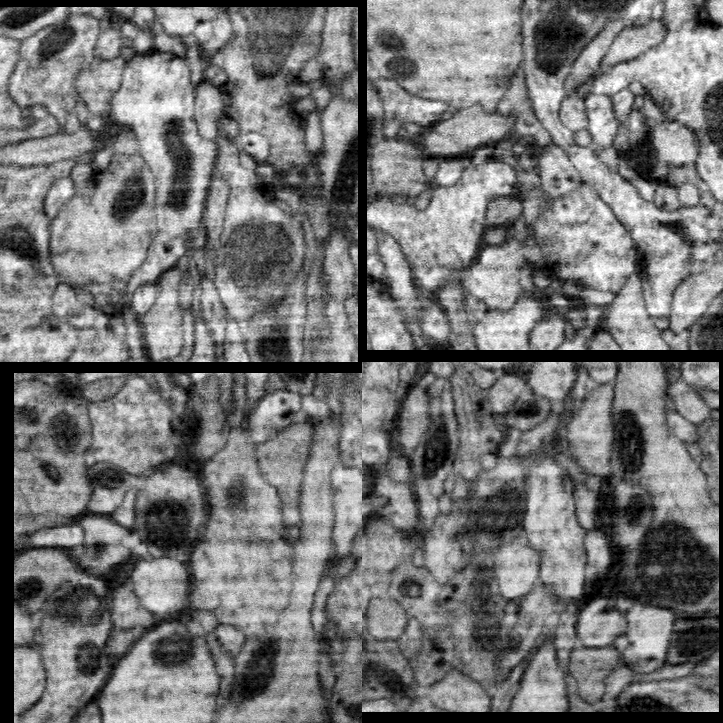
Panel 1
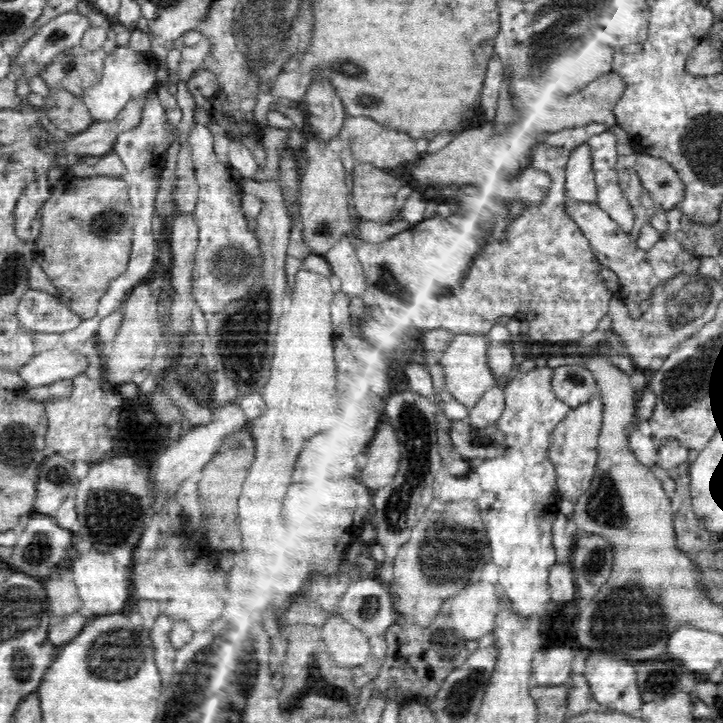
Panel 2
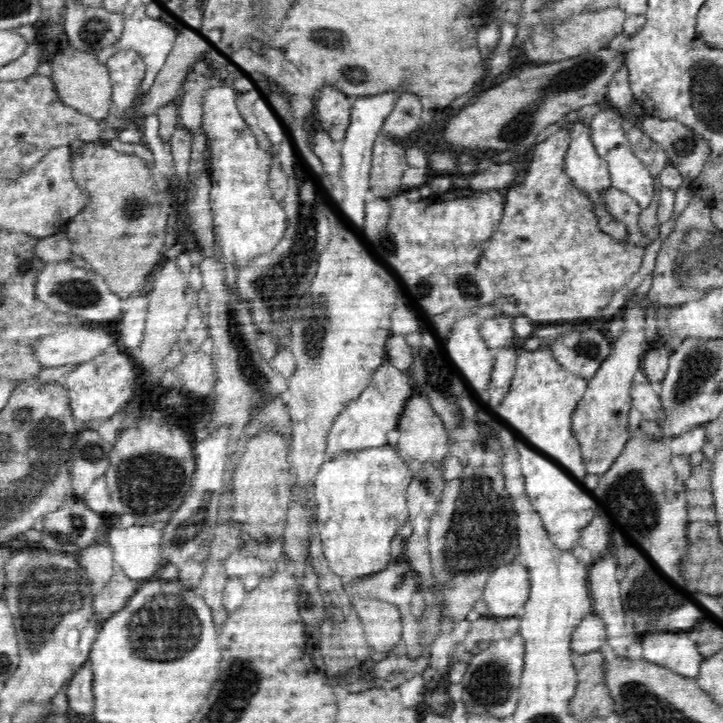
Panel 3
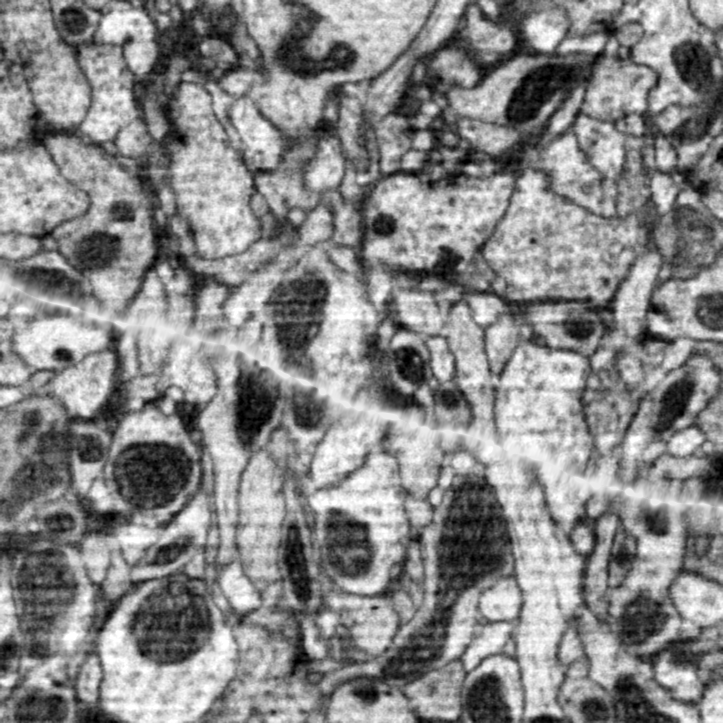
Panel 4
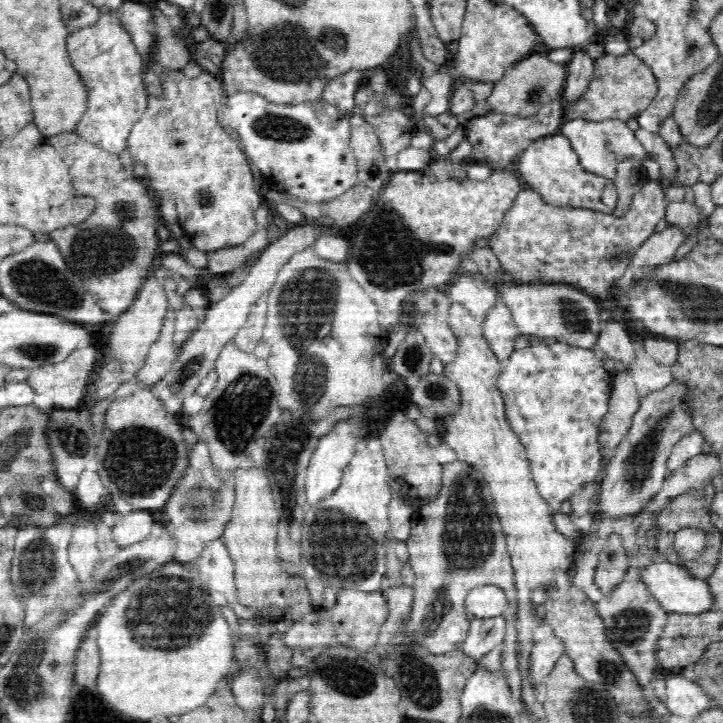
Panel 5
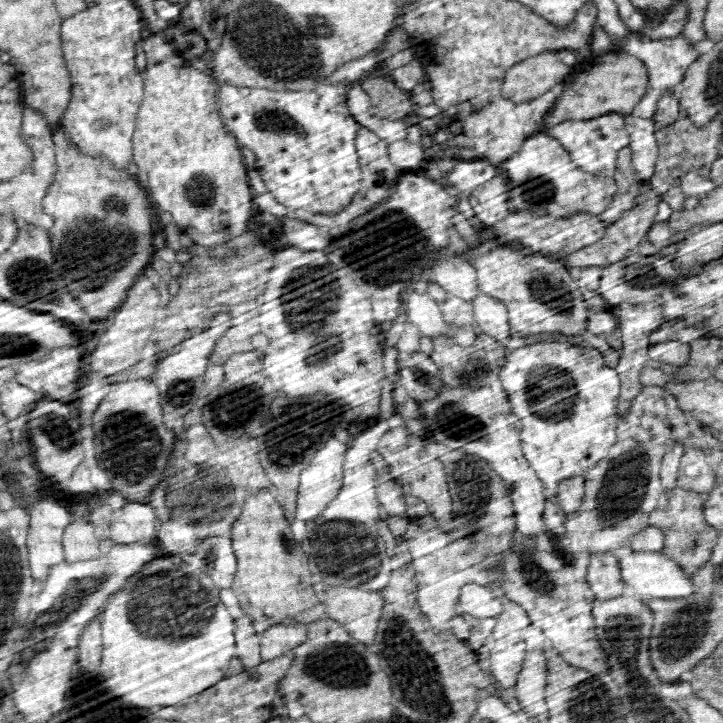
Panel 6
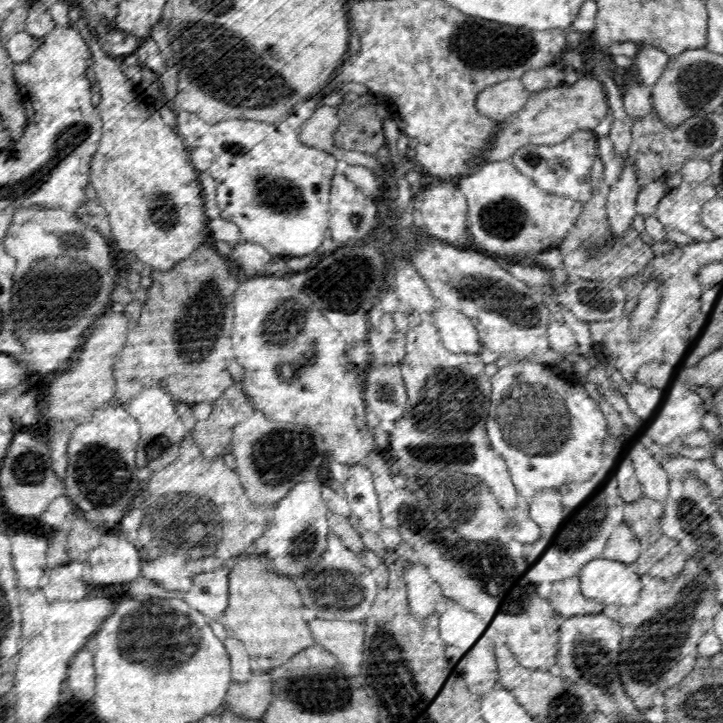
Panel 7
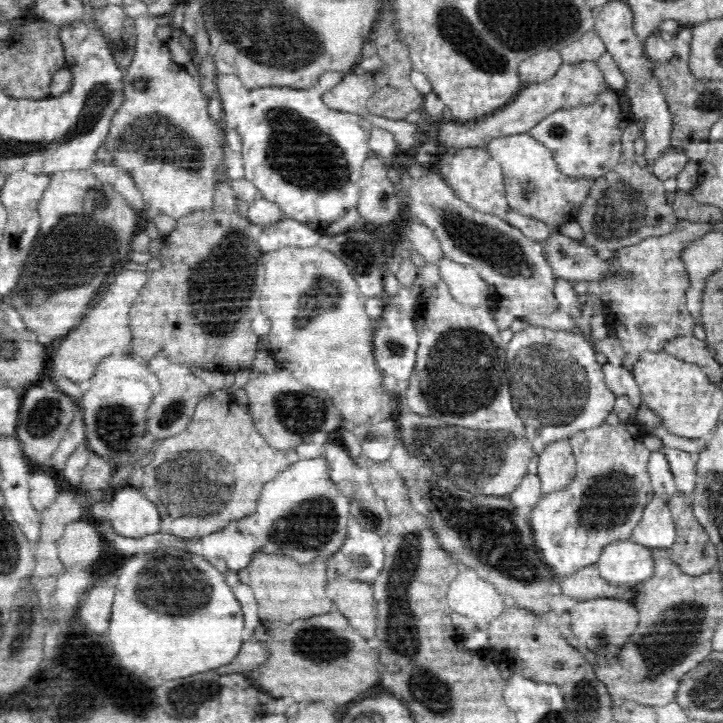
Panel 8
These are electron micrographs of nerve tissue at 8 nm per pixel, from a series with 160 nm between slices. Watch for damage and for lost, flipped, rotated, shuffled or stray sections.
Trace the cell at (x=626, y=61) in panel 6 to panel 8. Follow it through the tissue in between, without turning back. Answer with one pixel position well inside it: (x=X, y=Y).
(x=576, y=84)

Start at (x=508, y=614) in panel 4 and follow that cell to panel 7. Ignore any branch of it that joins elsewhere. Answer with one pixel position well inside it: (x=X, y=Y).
(x=459, y=628)

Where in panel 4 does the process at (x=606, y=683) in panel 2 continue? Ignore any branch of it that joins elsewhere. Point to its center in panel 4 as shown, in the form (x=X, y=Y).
(x=681, y=677)

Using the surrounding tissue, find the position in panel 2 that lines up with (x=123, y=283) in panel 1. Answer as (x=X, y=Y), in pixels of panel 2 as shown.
(x=100, y=292)

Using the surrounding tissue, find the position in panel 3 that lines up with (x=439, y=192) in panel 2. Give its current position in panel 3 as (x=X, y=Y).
(x=449, y=169)

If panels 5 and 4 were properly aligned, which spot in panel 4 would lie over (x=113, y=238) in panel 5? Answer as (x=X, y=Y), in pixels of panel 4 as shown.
(x=107, y=236)

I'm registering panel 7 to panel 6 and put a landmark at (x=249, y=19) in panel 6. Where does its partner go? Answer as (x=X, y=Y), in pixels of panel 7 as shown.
(x=210, y=54)

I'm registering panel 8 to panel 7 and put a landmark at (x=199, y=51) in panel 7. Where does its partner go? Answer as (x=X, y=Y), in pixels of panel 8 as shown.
(x=238, y=16)

